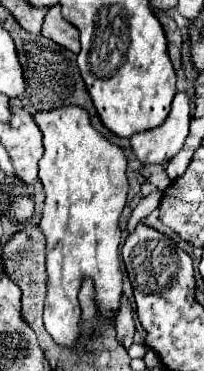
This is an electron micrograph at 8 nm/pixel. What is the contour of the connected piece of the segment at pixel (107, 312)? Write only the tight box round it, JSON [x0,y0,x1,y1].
[33,106,127,350]

